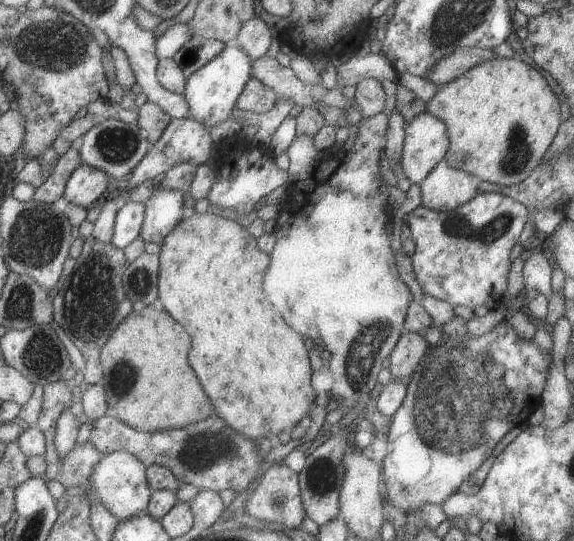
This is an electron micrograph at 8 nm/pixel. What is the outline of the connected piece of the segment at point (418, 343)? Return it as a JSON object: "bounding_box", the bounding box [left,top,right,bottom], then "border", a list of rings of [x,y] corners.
{"bounding_box":[390,332,430,382],"border":[[[405,332],[395,345],[390,357],[391,375],[397,381],[407,382],[430,348],[423,333]]]}

